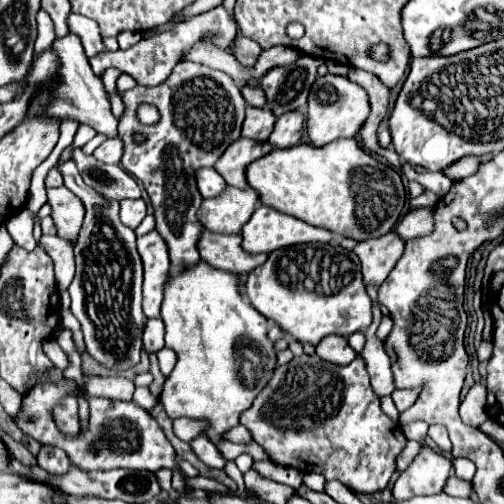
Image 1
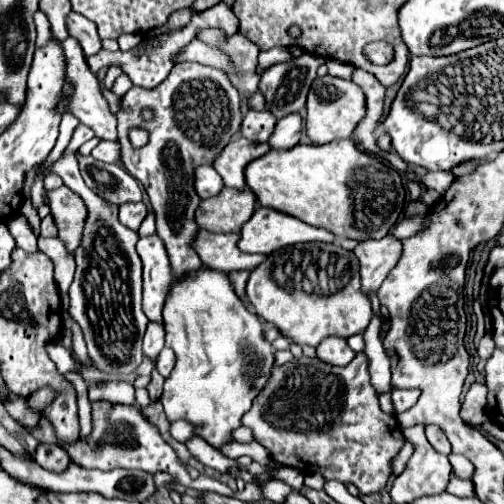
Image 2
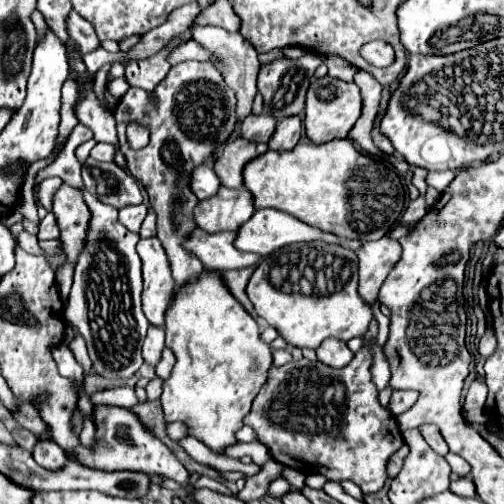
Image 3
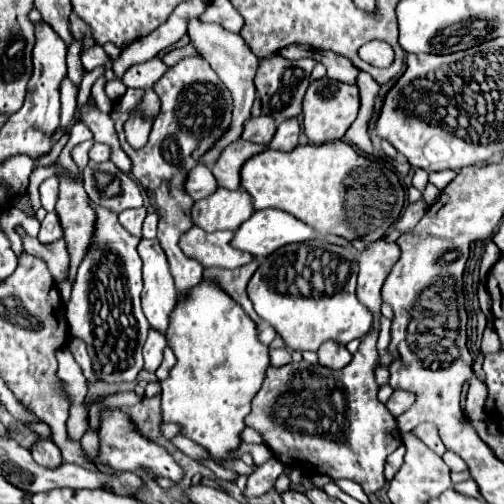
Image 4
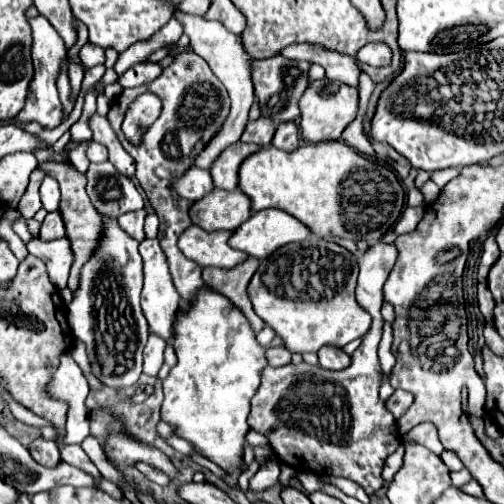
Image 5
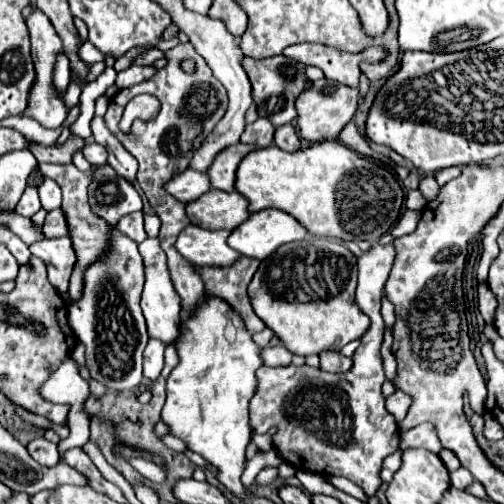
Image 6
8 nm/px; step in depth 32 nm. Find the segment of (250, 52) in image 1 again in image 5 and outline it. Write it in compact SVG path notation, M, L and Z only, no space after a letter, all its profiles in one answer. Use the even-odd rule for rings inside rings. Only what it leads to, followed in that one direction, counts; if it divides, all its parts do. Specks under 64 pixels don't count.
M174 4L172 10L174 10L174 16L180 20L180 24L184 26L184 34L190 38L192 50L208 62L208 66L212 68L216 78L226 86L226 90L230 94L230 102L232 102L230 104L230 114L224 120L224 124L220 126L220 132L216 132L216 136L212 136L212 140L208 142L208 148L204 148L204 152L200 152L200 156L196 156L196 160L194 160L196 168L210 168L212 162L216 160L216 156L224 148L228 148L230 144L240 140L240 136L244 132L244 126L248 122L248 110L254 102L254 86L252 86L252 80L250 80L250 64L248 64L250 56L244 52L240 36L234 36L232 32L228 32L224 28L224 24L220 24L216 20L204 20L202 16L186 14L178 8L178 4Z

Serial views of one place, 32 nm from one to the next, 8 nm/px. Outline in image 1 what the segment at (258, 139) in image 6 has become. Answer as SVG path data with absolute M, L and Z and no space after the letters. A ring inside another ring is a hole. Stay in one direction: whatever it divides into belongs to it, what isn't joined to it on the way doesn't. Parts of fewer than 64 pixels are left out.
M248 106L246 108L246 120L242 124L242 136L266 142L268 136L272 134L274 122L276 122L276 118L266 108L252 108L252 106Z

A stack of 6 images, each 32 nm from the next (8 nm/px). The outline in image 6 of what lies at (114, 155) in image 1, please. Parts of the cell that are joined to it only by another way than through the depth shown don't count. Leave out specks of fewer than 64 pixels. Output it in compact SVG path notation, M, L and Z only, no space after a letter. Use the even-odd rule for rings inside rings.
M88 142L88 144L84 146L82 154L84 154L84 158L86 158L92 166L102 166L102 164L106 164L106 148L100 146L100 144L96 144L96 142Z

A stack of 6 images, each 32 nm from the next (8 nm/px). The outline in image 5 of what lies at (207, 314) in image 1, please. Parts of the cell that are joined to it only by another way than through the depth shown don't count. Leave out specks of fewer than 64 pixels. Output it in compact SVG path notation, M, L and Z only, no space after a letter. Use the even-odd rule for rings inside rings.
M202 288L196 300L190 304L176 318L176 334L172 338L172 346L178 356L178 364L170 370L168 378L164 380L164 404L162 404L162 420L174 428L174 434L188 440L196 452L212 460L224 470L222 480L230 488L238 486L238 476L242 474L242 454L246 444L248 426L248 412L250 400L260 386L260 370L266 366L264 348L256 342L250 324L242 316L242 312L224 296L216 294L210 288Z

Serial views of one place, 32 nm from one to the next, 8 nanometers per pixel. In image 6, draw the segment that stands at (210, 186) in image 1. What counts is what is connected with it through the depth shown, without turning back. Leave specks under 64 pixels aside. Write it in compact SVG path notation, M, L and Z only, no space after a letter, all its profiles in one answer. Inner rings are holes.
M188 168L176 174L172 180L168 180L168 184L164 184L164 190L180 202L192 202L200 198L204 192L208 192L210 184L206 172L196 172Z

